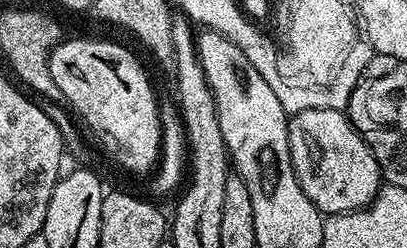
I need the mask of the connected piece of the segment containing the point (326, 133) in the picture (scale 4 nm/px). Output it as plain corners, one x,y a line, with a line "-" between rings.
313,105
301,114
293,113
288,124
288,148
292,157
292,168
296,173
298,184
306,196
320,209
321,214
351,214
372,205
382,189
380,165
372,155
371,148
364,141
364,135
348,121
344,110
327,110

